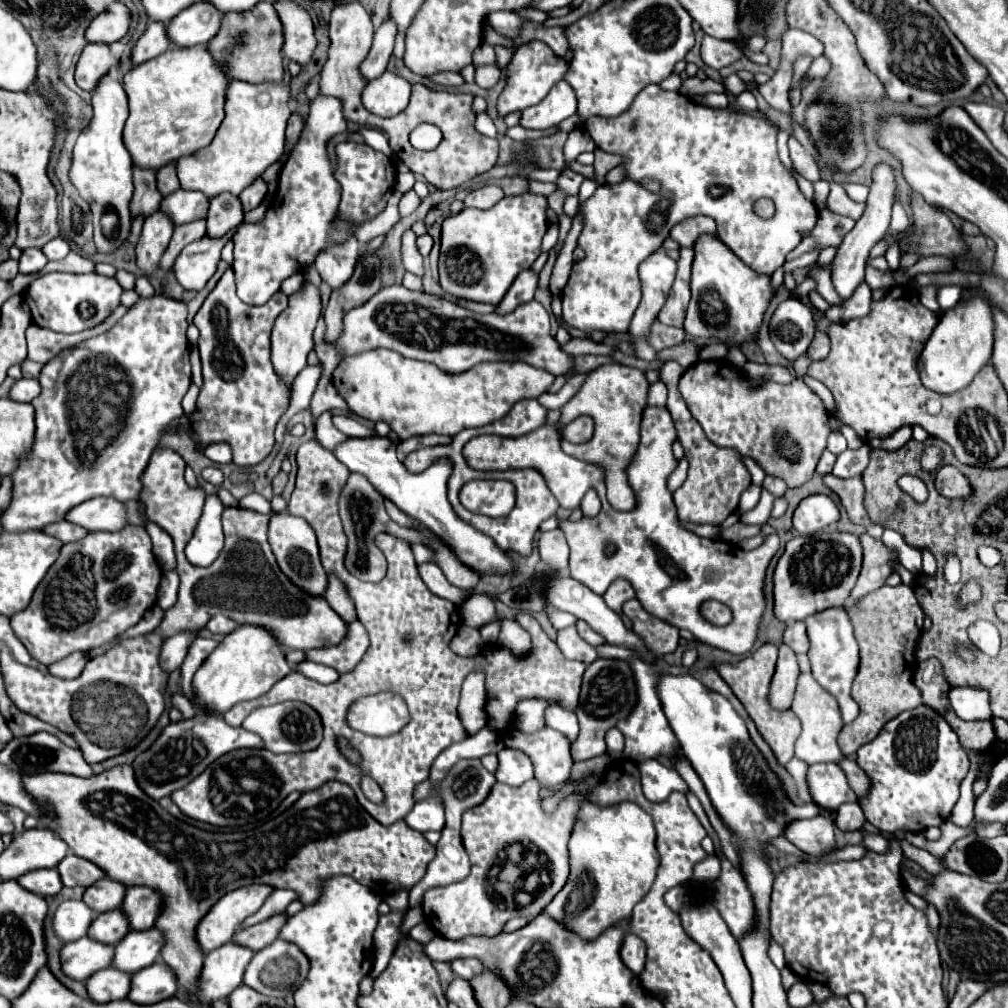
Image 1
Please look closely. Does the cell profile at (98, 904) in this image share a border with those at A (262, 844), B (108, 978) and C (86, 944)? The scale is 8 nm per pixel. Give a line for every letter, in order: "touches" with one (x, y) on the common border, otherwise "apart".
A: touches (116, 881)
B: apart
C: apart

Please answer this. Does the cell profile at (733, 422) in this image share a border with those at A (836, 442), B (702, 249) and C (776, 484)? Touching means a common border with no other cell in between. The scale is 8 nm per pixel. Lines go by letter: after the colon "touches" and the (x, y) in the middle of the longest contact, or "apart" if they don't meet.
A: touches (827, 439)
B: touches (733, 364)
C: touches (779, 477)

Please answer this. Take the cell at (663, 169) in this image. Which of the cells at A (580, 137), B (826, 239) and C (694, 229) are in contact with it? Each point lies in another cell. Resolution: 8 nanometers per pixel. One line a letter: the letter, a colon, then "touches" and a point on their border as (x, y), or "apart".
A: touches (589, 136)
B: touches (804, 236)
C: touches (692, 216)

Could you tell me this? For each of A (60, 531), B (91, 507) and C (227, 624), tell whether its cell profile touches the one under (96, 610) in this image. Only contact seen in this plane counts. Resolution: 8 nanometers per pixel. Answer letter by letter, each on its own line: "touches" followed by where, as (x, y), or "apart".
A: touches (76, 541)
B: touches (108, 531)
C: apart

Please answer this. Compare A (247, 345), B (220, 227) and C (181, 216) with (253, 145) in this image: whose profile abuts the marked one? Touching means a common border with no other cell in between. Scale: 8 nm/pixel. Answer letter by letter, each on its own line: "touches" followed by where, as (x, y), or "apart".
A: apart
B: touches (223, 193)
C: touches (196, 190)

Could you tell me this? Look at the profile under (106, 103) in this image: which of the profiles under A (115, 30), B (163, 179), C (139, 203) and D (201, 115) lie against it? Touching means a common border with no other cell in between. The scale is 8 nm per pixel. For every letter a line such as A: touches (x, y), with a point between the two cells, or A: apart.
A: apart
B: apart
C: touches (132, 194)
D: touches (124, 126)

